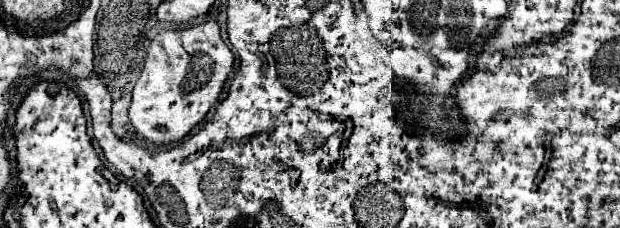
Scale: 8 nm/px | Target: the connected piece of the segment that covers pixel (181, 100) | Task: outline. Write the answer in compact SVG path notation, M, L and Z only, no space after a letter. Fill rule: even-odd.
M209 18L201 24L189 26L189 28L177 28L177 30L163 30L159 32L147 50L143 74L137 80L133 88L133 100L129 106L129 118L135 130L149 140L155 146L161 144L177 144L181 142L209 112L213 104L217 104L219 94L223 90L223 84L233 68L233 52L223 42L219 34L219 24Z

